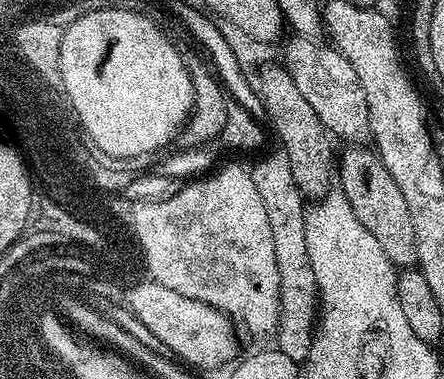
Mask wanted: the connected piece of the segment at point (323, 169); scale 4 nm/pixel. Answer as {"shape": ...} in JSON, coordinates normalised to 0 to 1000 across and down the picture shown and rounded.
{"shape":[[[626,166],[622,169],[610,169],[604,179],[586,185],[583,216],[579,211],[581,245],[601,293],[599,314],[619,335],[619,348],[628,356],[631,375],[637,377],[631,380],[633,396],[649,412],[651,449],[660,454],[660,475],[669,485],[669,501],[694,530],[716,533],[750,496],[750,412],[745,422],[745,375],[750,377],[750,369],[712,293],[696,280],[685,251],[669,237],[669,224],[646,185]]]}

